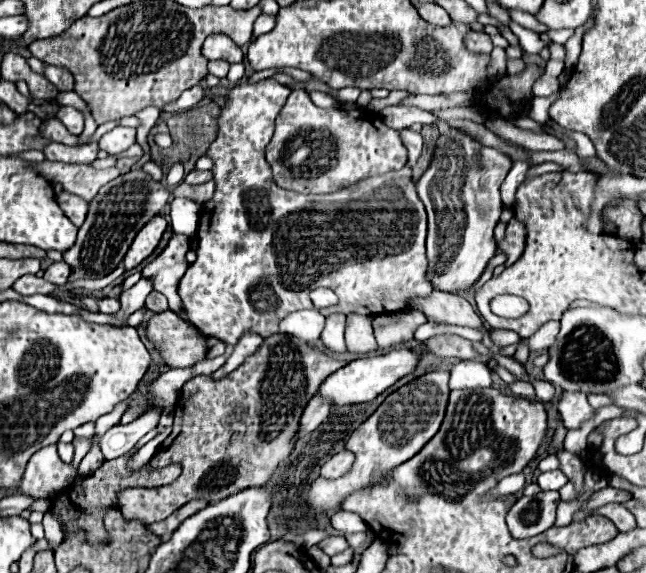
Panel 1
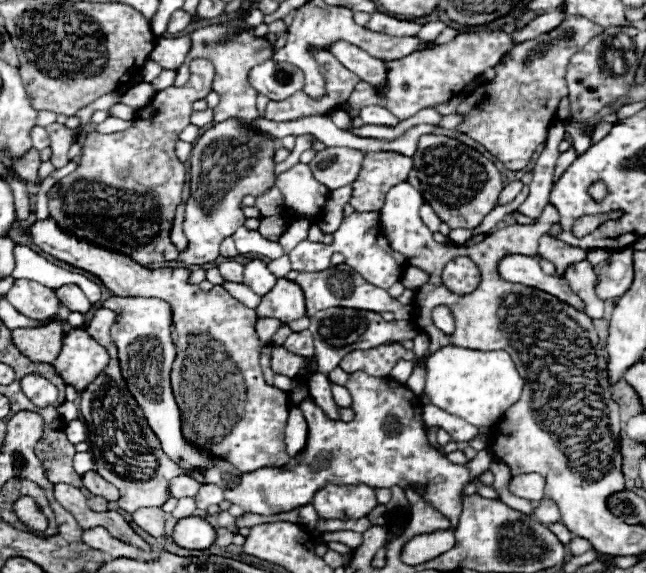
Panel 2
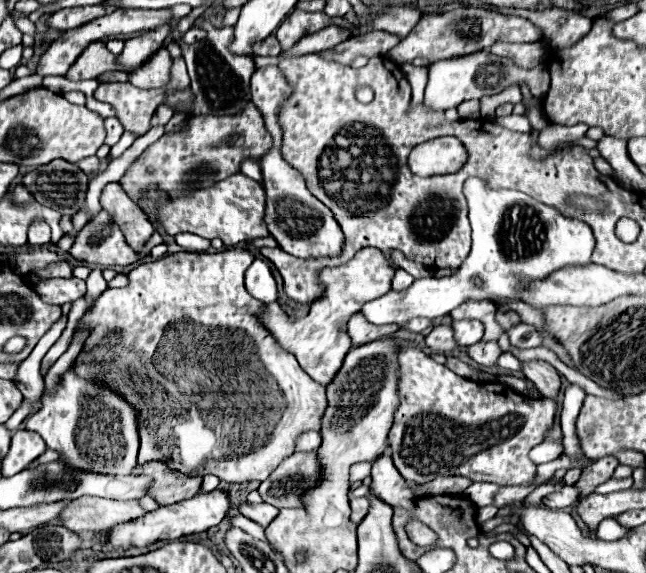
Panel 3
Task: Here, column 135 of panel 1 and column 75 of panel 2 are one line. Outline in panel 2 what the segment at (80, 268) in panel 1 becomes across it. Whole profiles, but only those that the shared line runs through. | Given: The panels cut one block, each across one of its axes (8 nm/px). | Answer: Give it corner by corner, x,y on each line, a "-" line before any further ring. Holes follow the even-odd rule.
196,58
190,64
190,80
184,86
168,86
156,96
148,106
138,110
134,126
122,132
98,134
92,132
82,140
82,158
78,168
62,178
58,198
50,198
50,218
66,232
74,234
78,240
88,240
94,246
102,246
128,256
140,266
152,262
176,260
178,250
170,242
170,228
174,220
176,206
180,204
182,186
188,180
186,166
176,158
174,146
178,134
190,124
192,104
206,98
212,90
214,66
208,60
-
158,148
168,154
172,174
160,186
142,186
130,176
132,152

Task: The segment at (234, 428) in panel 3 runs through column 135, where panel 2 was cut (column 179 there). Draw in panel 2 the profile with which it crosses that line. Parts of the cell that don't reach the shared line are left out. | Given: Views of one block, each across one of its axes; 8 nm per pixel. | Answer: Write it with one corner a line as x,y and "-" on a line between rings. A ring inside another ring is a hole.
52,218
42,222
32,222
26,226
26,232
32,236
34,244
54,258
86,270
102,280
106,288
110,288
116,296
140,296
140,298
162,298
172,306
172,336
176,346
176,360
172,366
170,382
174,398
182,410
182,432
196,446
214,452
216,456
224,456
230,464
234,464
240,472
254,472
260,468
284,468
290,462
284,444
284,428
290,414
290,398
288,392
280,388
272,388
264,382
264,374
260,368
260,338
256,334
256,310
246,308
242,302
232,298
222,286
214,286
208,292
202,292
200,286
188,284
190,272
184,268
160,268
148,270
118,252
108,252
96,246
90,246
84,240
76,240
62,232
-
218,418
230,418
230,426
222,438
218,438

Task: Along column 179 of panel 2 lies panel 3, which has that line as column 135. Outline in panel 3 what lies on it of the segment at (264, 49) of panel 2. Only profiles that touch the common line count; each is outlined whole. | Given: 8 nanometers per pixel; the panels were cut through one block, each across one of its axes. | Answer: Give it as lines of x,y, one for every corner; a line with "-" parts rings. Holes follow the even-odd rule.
160,50
150,56
140,68
130,70
130,82
138,88
162,88
170,82
170,68
172,56
168,50

